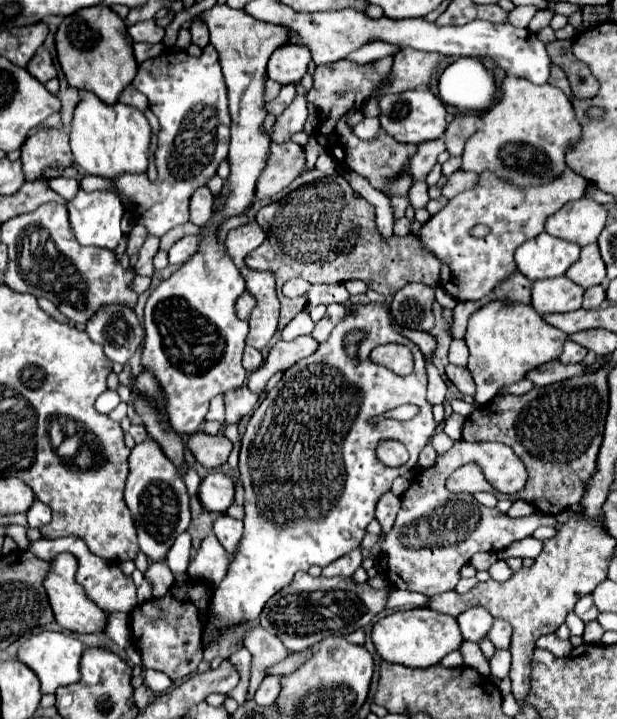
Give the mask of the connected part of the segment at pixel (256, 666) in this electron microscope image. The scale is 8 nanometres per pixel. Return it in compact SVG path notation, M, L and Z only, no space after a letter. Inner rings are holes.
M262 627L252 629L246 635L244 647L250 651L252 655L252 669L250 669L250 685L248 685L248 695L246 701L254 699L256 689L262 685L264 677L268 675L266 669L280 663L282 659L288 657L288 649L284 647L284 643L280 641L280 637L268 633Z

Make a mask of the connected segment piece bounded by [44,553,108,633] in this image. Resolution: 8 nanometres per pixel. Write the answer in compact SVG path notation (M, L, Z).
M62 553L50 565L52 565L52 569L50 569L50 575L46 577L44 587L48 593L56 623L74 633L104 633L106 623L108 623L108 613L104 609L100 609L90 597L86 597L86 591L82 589L82 585L76 583L78 559L70 553Z

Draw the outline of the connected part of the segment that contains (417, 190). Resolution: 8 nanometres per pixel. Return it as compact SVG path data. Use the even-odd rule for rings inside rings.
M414 181L414 185L410 187L410 193L408 193L408 199L416 209L426 207L426 203L428 203L428 185L424 181Z

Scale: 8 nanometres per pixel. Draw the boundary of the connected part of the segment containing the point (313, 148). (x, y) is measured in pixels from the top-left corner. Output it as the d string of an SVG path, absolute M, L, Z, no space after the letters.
M315 133L310 135L307 145L304 147L306 153L306 171L311 171L315 167L319 154L325 151L325 146L320 146Z

